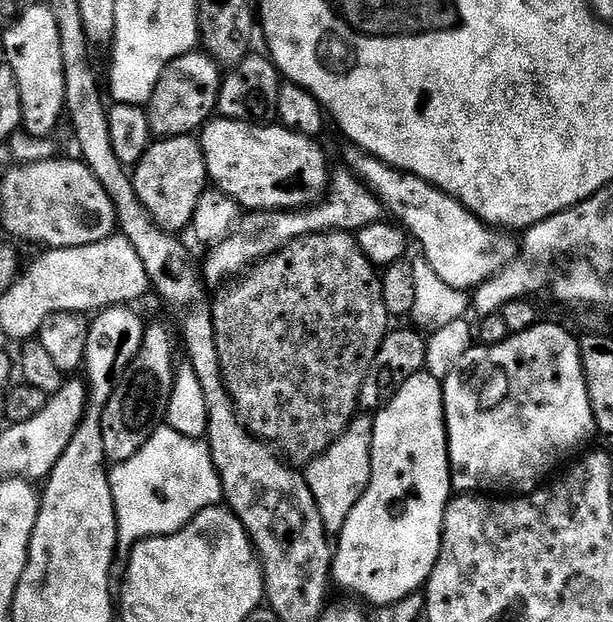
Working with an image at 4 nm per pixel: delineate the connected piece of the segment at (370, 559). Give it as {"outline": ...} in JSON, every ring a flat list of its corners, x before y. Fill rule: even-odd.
{"outline":[[427,370,418,372,391,401,385,403,379,411,375,412,372,419,372,472,370,481,364,496,354,505,346,525,341,529,338,542,334,547,334,579,342,586,349,587,352,591,372,591,372,599,376,605,387,605,394,601,402,601,410,593,420,591,425,586,434,569,434,565,440,556,440,546,444,540,444,514,448,508,450,500,453,498,454,488,452,486,452,462,448,460,448,426,444,420,444,384,441,380,435,379,428,374]]}

